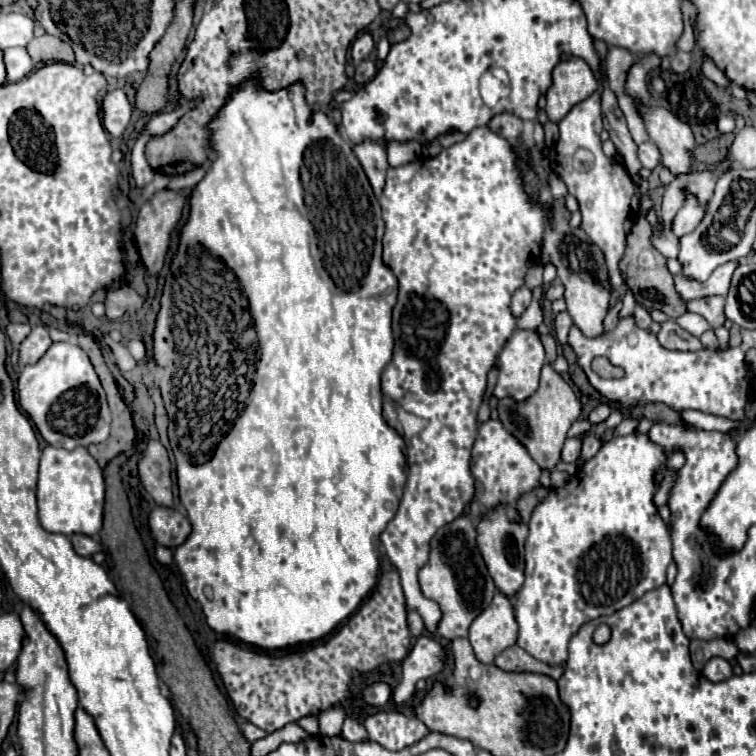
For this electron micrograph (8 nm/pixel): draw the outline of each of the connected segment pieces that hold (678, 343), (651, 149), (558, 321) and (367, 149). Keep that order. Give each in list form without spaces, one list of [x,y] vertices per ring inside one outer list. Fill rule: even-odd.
[[[667,320],[661,324],[661,332],[657,334],[657,338],[659,338],[661,346],[667,350],[693,350],[693,352],[697,352],[703,348],[699,338],[691,336],[687,330],[683,330],[673,320]]]
[[[643,142],[637,148],[637,156],[639,156],[639,162],[649,170],[653,170],[661,162],[661,152],[657,152],[657,146],[653,142]]]
[[[559,312],[555,316],[555,332],[557,332],[557,340],[559,340],[561,346],[567,344],[567,334],[569,334],[571,324],[573,324],[573,320],[571,320],[571,316],[567,312]]]
[[[365,140],[363,144],[353,148],[357,158],[361,160],[361,166],[365,168],[365,174],[373,186],[375,196],[381,196],[381,190],[385,186],[385,172],[389,168],[387,164],[387,156],[385,156],[385,148],[377,142]]]

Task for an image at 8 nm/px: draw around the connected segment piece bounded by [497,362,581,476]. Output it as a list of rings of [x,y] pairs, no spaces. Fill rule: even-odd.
[[[545,362],[543,370],[541,370],[539,388],[533,396],[529,396],[525,402],[515,402],[509,396],[499,398],[499,402],[497,402],[497,412],[499,412],[501,424],[527,448],[531,458],[541,468],[547,468],[553,476],[557,476],[555,464],[561,460],[561,448],[563,448],[563,440],[567,438],[567,430],[581,414],[581,404],[577,402],[573,390],[565,390],[565,388],[569,388],[569,384],[553,370],[553,366],[549,362]],[[563,412],[565,414],[569,412],[571,418],[563,416]]]

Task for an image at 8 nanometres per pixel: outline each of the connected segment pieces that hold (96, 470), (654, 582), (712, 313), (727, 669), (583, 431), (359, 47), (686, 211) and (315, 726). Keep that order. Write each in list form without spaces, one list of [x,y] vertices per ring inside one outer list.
[[[55,446],[43,448],[37,482],[37,507],[39,522],[47,532],[57,532],[65,536],[97,534],[103,524],[103,502],[103,470],[87,452],[87,448],[75,448],[73,452]]]
[[[607,430],[603,434],[603,446],[601,450],[589,460],[585,462],[577,474],[573,474],[569,478],[569,482],[561,488],[555,488],[549,492],[549,496],[533,510],[533,516],[529,520],[529,536],[525,542],[525,584],[523,588],[515,594],[515,618],[519,624],[519,636],[517,636],[517,646],[521,646],[525,652],[529,652],[531,656],[535,656],[537,660],[545,662],[545,664],[563,664],[567,660],[567,644],[569,638],[589,620],[595,620],[599,616],[607,616],[613,614],[625,606],[629,606],[631,602],[639,600],[645,592],[655,590],[659,586],[665,584],[665,572],[667,566],[671,564],[673,556],[671,556],[671,536],[669,530],[665,526],[665,522],[661,520],[661,516],[657,514],[657,508],[653,506],[653,494],[657,490],[655,482],[653,482],[653,474],[655,470],[667,460],[665,452],[661,446],[653,444],[647,434],[631,434],[631,436],[613,436],[613,430]]]
[[[707,296],[707,298],[699,298],[699,300],[689,300],[687,302],[687,310],[701,314],[711,328],[719,328],[725,322],[725,314],[723,314],[723,306],[725,306],[725,298],[723,296]]]
[[[711,658],[705,668],[703,668],[703,676],[709,678],[711,682],[721,682],[727,680],[731,676],[731,664],[725,658]]]
[[[577,420],[577,422],[571,426],[569,436],[571,436],[571,438],[573,438],[573,436],[587,436],[591,430],[593,430],[593,426],[591,426],[589,420]]]
[[[369,32],[361,34],[361,36],[359,36],[359,38],[353,42],[353,46],[351,46],[353,64],[359,64],[361,60],[365,60],[373,48],[375,48],[375,44],[373,44],[373,38],[371,38],[371,34],[369,34]]]
[[[689,198],[689,200],[685,202],[685,206],[675,214],[675,218],[673,218],[673,222],[671,222],[671,228],[673,228],[671,232],[673,232],[677,238],[681,238],[683,234],[693,232],[693,230],[697,228],[697,224],[701,222],[703,214],[705,214],[705,208],[699,206],[695,198]]]
[[[303,716],[303,718],[297,720],[297,724],[299,724],[305,732],[309,732],[311,736],[315,736],[315,734],[319,732],[319,720],[317,720],[317,716]]]

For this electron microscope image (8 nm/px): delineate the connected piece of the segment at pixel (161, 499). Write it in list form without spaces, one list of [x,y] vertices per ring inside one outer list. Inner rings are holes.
[[[149,440],[143,450],[139,464],[139,480],[145,490],[153,496],[153,500],[161,506],[171,508],[173,492],[171,492],[171,474],[169,474],[169,456],[161,442]]]

